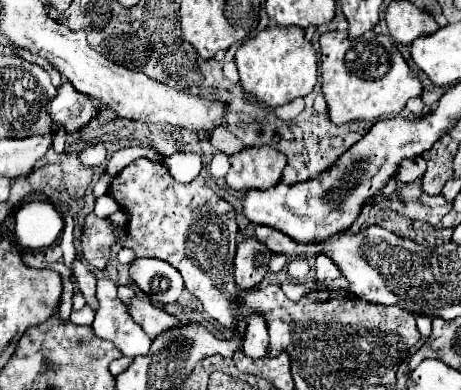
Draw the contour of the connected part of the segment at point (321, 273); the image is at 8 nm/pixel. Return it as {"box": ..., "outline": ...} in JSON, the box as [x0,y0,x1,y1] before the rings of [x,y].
{"box":[314,254,342,282],"outline":[[[324,254],[316,258],[316,266],[314,266],[314,270],[316,270],[316,280],[318,280],[318,282],[320,282],[320,280],[332,280],[332,278],[340,278],[340,276],[342,276],[340,268],[332,264],[332,258],[330,258],[330,256],[326,258]]]}

